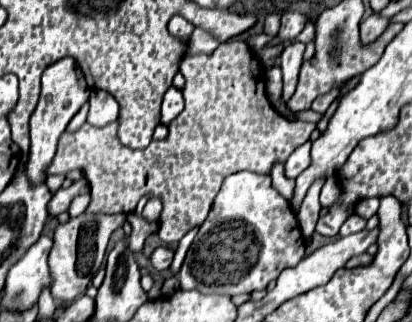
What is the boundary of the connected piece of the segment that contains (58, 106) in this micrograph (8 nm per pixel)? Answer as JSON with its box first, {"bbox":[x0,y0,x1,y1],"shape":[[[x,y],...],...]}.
{"bbox":[26,58,90,184],"shape":[[[62,58],[44,70],[42,94],[40,94],[38,106],[30,118],[30,140],[32,140],[32,144],[30,144],[30,158],[26,164],[26,176],[30,178],[32,184],[46,180],[46,170],[48,170],[54,154],[56,154],[58,140],[60,140],[62,132],[66,130],[68,122],[74,118],[74,114],[88,102],[88,96],[90,96],[90,88],[86,86],[86,80],[84,80],[80,66],[72,58]]]}

